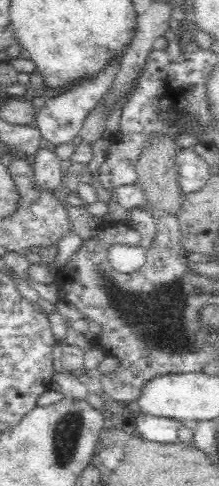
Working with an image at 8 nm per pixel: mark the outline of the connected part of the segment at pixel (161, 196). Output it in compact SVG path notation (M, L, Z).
M163 136L163 138L151 142L151 146L147 148L138 164L135 165L136 173L138 174L138 184L144 194L142 208L150 211L156 217L164 214L167 214L167 216L177 216L181 206L183 206L183 202L187 200L187 193L181 191L179 175L175 165L178 151L173 139L169 136Z

